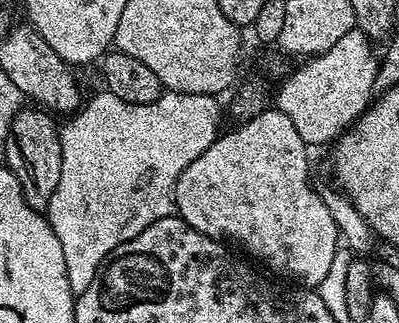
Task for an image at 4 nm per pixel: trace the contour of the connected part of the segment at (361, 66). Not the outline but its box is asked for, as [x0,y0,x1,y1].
[274,27,378,145]

